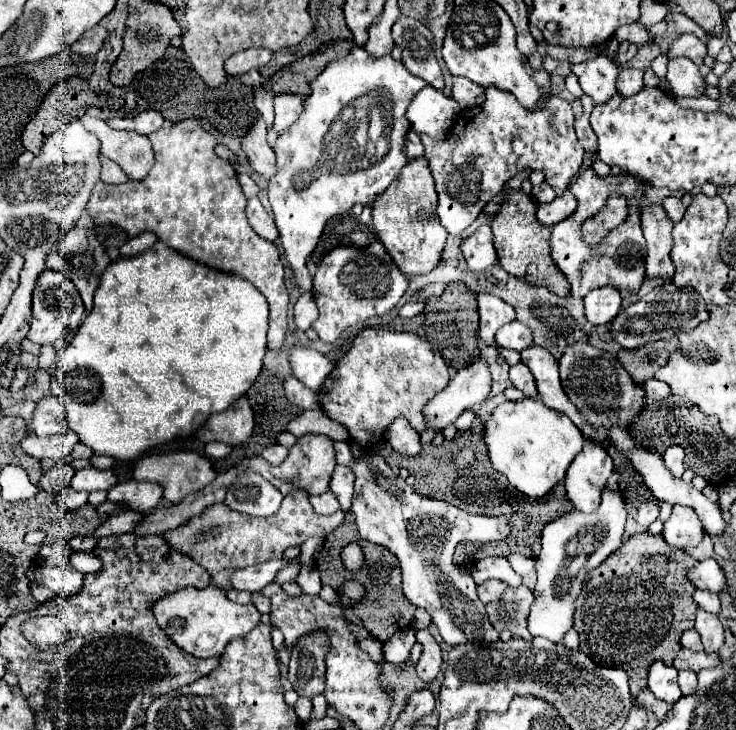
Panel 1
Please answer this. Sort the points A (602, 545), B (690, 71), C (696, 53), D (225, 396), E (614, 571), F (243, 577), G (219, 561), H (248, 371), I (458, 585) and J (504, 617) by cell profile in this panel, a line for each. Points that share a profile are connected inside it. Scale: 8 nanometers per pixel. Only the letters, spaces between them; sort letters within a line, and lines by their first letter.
A
B
C
D H
E
F
G
I
J

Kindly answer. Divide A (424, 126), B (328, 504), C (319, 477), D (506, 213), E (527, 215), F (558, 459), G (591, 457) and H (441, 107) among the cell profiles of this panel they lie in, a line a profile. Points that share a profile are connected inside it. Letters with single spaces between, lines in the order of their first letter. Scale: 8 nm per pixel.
A H
B
C
D E
F
G

